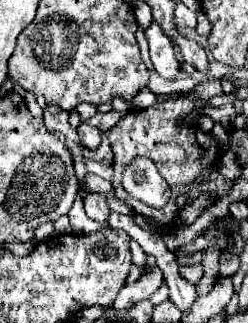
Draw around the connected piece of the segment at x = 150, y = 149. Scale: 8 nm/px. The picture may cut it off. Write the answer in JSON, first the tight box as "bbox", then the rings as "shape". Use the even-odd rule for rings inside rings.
{"bbox":[107,96,231,224],"shape":[[[185,96],[177,98],[177,100],[167,100],[167,102],[157,102],[145,110],[139,112],[129,112],[117,126],[113,126],[107,136],[111,140],[111,148],[113,148],[113,188],[115,188],[115,196],[121,198],[131,210],[135,210],[137,214],[143,214],[149,220],[155,220],[159,224],[173,224],[175,218],[179,216],[179,208],[175,206],[175,200],[179,194],[189,194],[189,202],[193,198],[197,198],[199,194],[211,192],[217,198],[225,196],[231,188],[231,180],[227,180],[225,176],[219,174],[219,170],[215,168],[215,160],[219,156],[219,146],[215,142],[215,138],[207,132],[203,132],[199,126],[187,126],[187,124],[179,124],[181,116],[193,112],[193,102]],[[135,156],[145,156],[151,158],[159,170],[159,174],[165,178],[165,182],[171,188],[171,198],[163,208],[147,208],[143,202],[139,202],[137,198],[131,198],[123,188],[121,188],[121,162],[133,162]],[[209,172],[209,180],[201,182],[201,176]]]}

